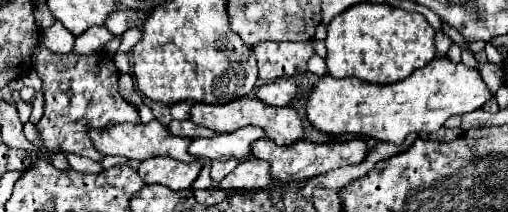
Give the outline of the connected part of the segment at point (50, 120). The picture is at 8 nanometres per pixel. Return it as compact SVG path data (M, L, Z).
M41 44L33 52L33 66L39 78L43 80L45 112L37 122L41 142L35 142L37 152L29 152L29 158L39 156L51 160L51 154L77 154L101 164L105 156L95 150L89 132L107 130L111 126L125 122L141 124L137 108L127 104L117 90L119 70L115 68L111 54L107 52L97 52L91 56L53 54Z

